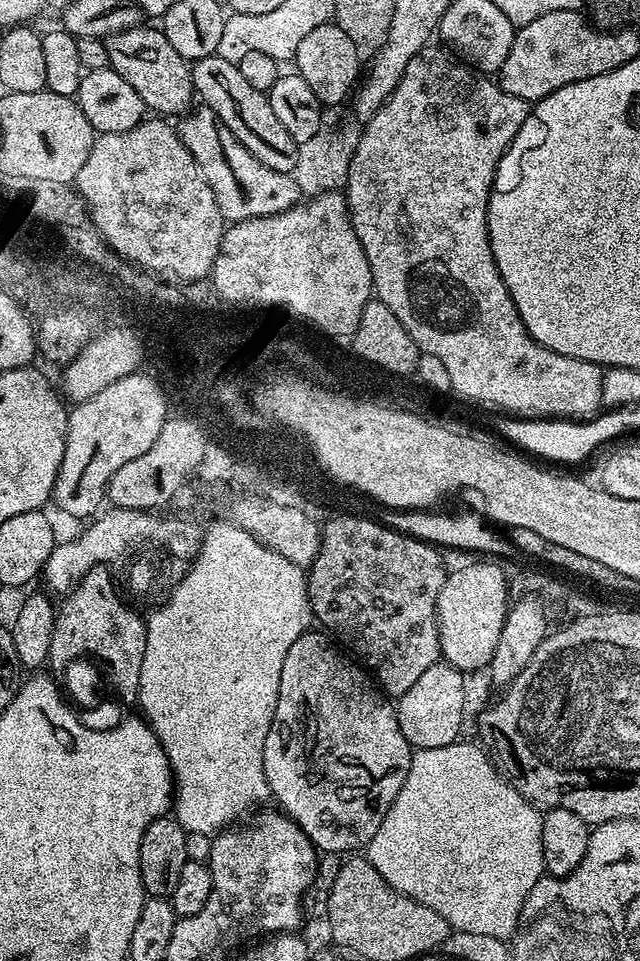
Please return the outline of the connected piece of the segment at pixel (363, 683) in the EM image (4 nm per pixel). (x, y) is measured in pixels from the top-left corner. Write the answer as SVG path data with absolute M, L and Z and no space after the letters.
M320 630L303 632L294 642L294 646L290 646L290 650L286 650L286 658L282 662L282 678L278 686L278 706L274 710L274 718L270 722L270 730L266 734L266 746L262 750L262 766L271 799L273 801L276 799L281 804L277 805L282 809L284 815L289 816L308 835L310 842L317 850L321 853L346 852L344 854L352 854L357 851L355 848L363 849L370 842L370 838L374 838L374 834L378 834L378 826L382 826L382 818L386 818L386 810L390 810L394 798L398 798L398 790L402 790L402 782L406 782L406 774L410 770L414 749L398 726L395 707L386 699L385 693L373 683L369 673L355 659L345 655L323 631L320 631L321 633L316 631Z

